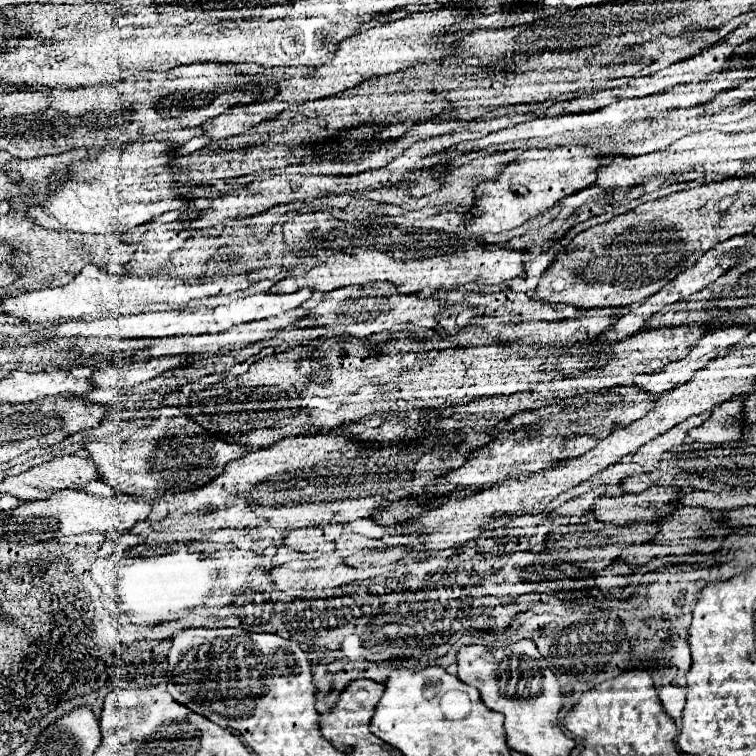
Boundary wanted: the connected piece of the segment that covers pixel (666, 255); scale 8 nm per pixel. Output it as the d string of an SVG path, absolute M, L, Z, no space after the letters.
M647 216L643 222L651 222L651 230L625 230L621 234L597 234L591 230L579 232L571 242L583 242L583 248L559 252L553 264L543 272L537 296L549 304L573 304L579 308L597 306L623 306L645 300L651 292L657 292L667 280L677 276L683 268L689 268L713 248L719 240L715 228L677 228L669 216Z

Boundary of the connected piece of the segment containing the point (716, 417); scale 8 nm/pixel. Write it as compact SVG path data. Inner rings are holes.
M727 400L713 408L711 416L697 428L689 430L689 440L707 442L707 444L723 444L741 440L741 422L743 422L743 404L739 400Z

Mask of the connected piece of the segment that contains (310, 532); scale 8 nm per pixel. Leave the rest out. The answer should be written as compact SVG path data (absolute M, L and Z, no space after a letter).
M318 527L289 530L289 536L285 538L285 545L296 551L306 553L327 553L335 549L332 542L328 541L328 546L325 544L323 530Z

